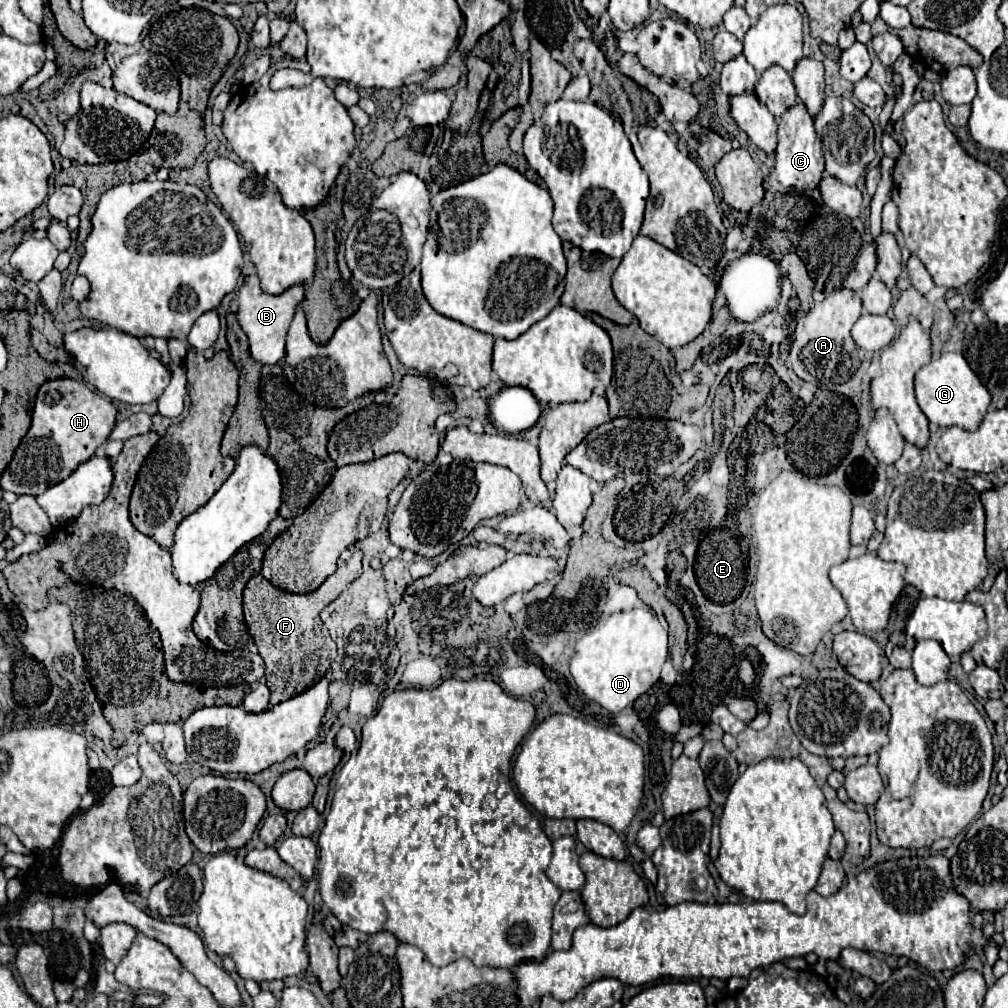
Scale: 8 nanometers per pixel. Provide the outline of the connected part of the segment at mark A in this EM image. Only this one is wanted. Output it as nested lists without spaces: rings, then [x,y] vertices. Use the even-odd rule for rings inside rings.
[[[840,289],[822,303],[816,303],[814,309],[804,313],[796,323],[794,341],[788,355],[788,365],[792,367],[792,371],[800,379],[818,385],[846,383],[860,367],[858,347],[850,337],[850,329],[860,315],[862,315],[860,297],[850,289]]]

